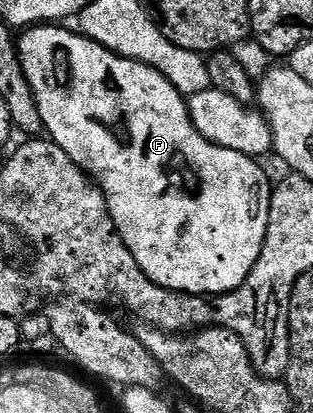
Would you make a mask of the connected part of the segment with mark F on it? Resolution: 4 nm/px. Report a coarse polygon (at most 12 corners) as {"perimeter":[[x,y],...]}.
{"perimeter":[[58,23],[18,58],[144,275],[248,279],[272,181],[160,71]]}

